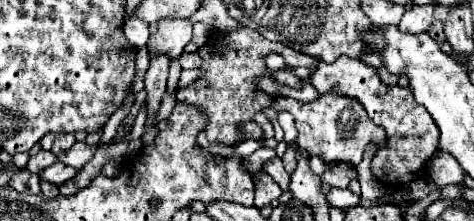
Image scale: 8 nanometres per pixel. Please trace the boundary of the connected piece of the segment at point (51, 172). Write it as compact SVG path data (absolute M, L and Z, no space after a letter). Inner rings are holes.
M57 161L53 167L49 167L47 171L43 171L43 175L39 175L39 177L41 179L47 179L47 181L51 181L55 185L61 185L61 183L73 179L75 175L77 175L77 169L75 167L69 167L69 165L63 165L63 163Z

